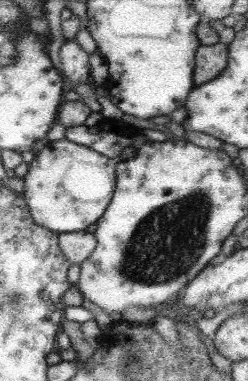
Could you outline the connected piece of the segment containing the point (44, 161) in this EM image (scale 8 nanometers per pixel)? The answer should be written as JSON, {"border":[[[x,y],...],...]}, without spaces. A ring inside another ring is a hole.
{"border":[[[67,138],[50,141],[39,150],[29,164],[27,175],[24,177],[23,199],[34,223],[57,234],[84,231],[91,224],[101,219],[107,205],[111,202],[113,191],[116,189],[117,161],[109,161],[93,149],[69,141]]]}

